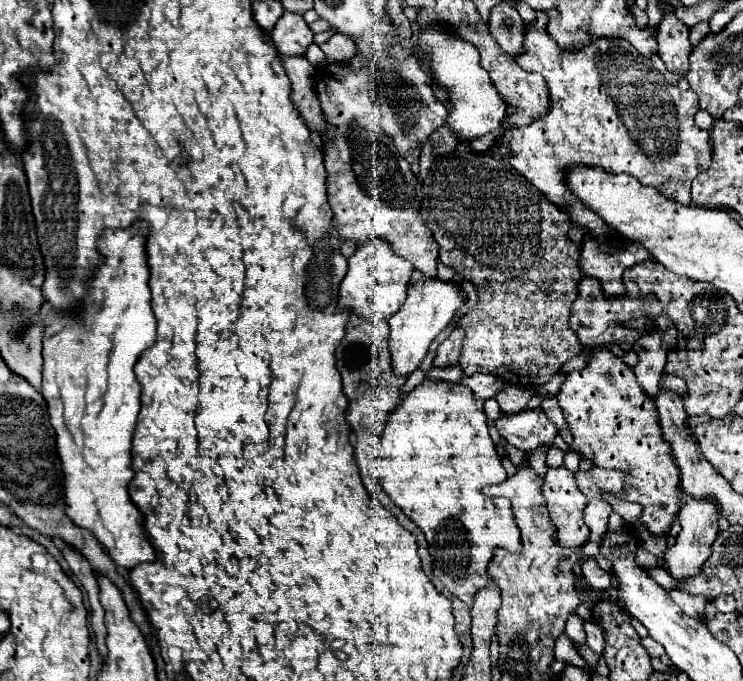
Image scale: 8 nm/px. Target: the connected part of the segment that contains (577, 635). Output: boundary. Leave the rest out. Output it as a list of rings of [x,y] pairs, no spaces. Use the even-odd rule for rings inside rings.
[[[572,614],[566,622],[564,634],[572,640],[574,646],[582,646],[586,642],[586,632],[584,632],[584,620],[578,614]]]

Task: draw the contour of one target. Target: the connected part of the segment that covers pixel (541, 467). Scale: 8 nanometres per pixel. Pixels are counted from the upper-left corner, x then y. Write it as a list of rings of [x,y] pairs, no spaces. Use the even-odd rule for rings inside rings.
[[[540,446],[538,450],[532,450],[532,454],[530,454],[530,464],[540,476],[544,476],[544,472],[546,472],[546,454],[548,454],[546,446]]]

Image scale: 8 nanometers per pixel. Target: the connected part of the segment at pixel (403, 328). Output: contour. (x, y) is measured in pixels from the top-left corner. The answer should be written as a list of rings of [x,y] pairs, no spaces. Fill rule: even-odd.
[[[420,270],[412,272],[410,284],[408,284],[408,298],[400,306],[396,314],[390,316],[390,354],[392,354],[392,370],[402,376],[402,374],[412,374],[420,362],[424,360],[428,346],[432,340],[452,322],[456,316],[456,310],[464,306],[468,300],[464,288],[456,282],[444,282],[438,276],[430,278],[424,276]]]

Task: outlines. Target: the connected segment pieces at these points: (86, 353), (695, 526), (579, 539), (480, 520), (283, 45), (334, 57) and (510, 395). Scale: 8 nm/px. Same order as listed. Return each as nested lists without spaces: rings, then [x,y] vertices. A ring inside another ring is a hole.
[[[132,226],[126,230],[108,230],[100,240],[100,252],[106,256],[100,270],[92,280],[92,300],[80,316],[72,320],[60,320],[56,312],[44,312],[46,336],[44,336],[44,368],[42,368],[42,396],[48,404],[48,414],[56,430],[56,442],[60,460],[64,464],[64,488],[66,488],[66,512],[80,528],[90,530],[112,560],[118,566],[134,568],[140,562],[154,560],[154,548],[142,530],[142,514],[128,496],[128,482],[132,480],[130,446],[140,412],[142,386],[134,374],[134,364],[140,354],[148,350],[156,340],[156,318],[150,306],[148,288],[148,264],[144,252],[148,228]]]
[[[686,496],[686,500],[682,502],[678,520],[680,520],[680,534],[676,538],[676,544],[668,546],[664,552],[664,562],[666,562],[666,570],[676,576],[676,578],[688,578],[694,576],[696,572],[700,572],[702,564],[708,560],[710,556],[710,546],[718,536],[718,518],[720,518],[720,508],[712,498],[694,498],[694,496]]]
[[[566,466],[548,468],[544,476],[542,496],[546,500],[550,520],[558,528],[558,540],[564,546],[580,546],[588,540],[590,530],[582,520],[586,496],[578,490],[574,474]]]
[[[426,378],[390,412],[380,436],[374,468],[384,492],[426,534],[434,560],[434,574],[454,596],[470,606],[476,588],[482,588],[488,580],[486,566],[492,558],[492,550],[496,546],[510,552],[520,550],[520,528],[512,516],[510,500],[492,498],[482,492],[484,486],[506,480],[506,470],[502,468],[496,446],[488,434],[484,400],[462,384]]]
[[[284,10],[284,14],[280,16],[280,20],[276,22],[274,30],[270,32],[272,42],[276,46],[276,50],[282,56],[290,56],[290,54],[304,54],[306,48],[312,44],[314,34],[312,30],[306,26],[304,18],[300,14],[292,14],[288,10]]]
[[[334,34],[326,44],[320,44],[328,62],[346,62],[356,54],[356,46],[350,38]]]
[[[508,384],[504,390],[500,390],[496,394],[496,400],[498,400],[502,412],[506,412],[510,416],[510,414],[516,414],[516,412],[524,410],[526,404],[528,404],[528,400],[534,396],[534,392],[536,392],[534,388]]]

